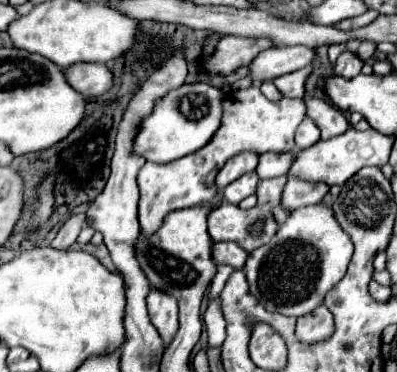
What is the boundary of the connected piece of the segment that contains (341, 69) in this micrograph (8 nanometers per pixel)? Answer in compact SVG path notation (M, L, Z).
M344 51L334 65L334 75L344 77L344 79L352 79L360 73L360 69L362 69L362 63L356 59L356 55L352 55L350 51Z

